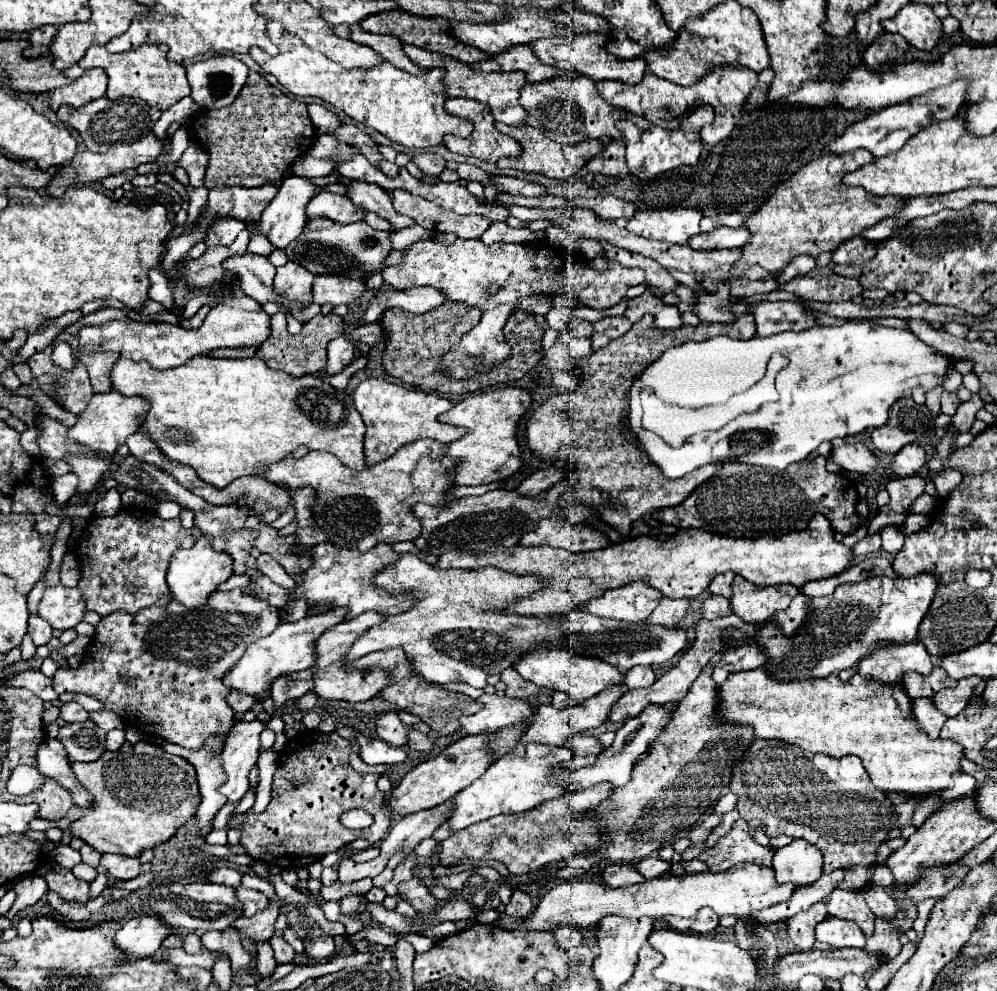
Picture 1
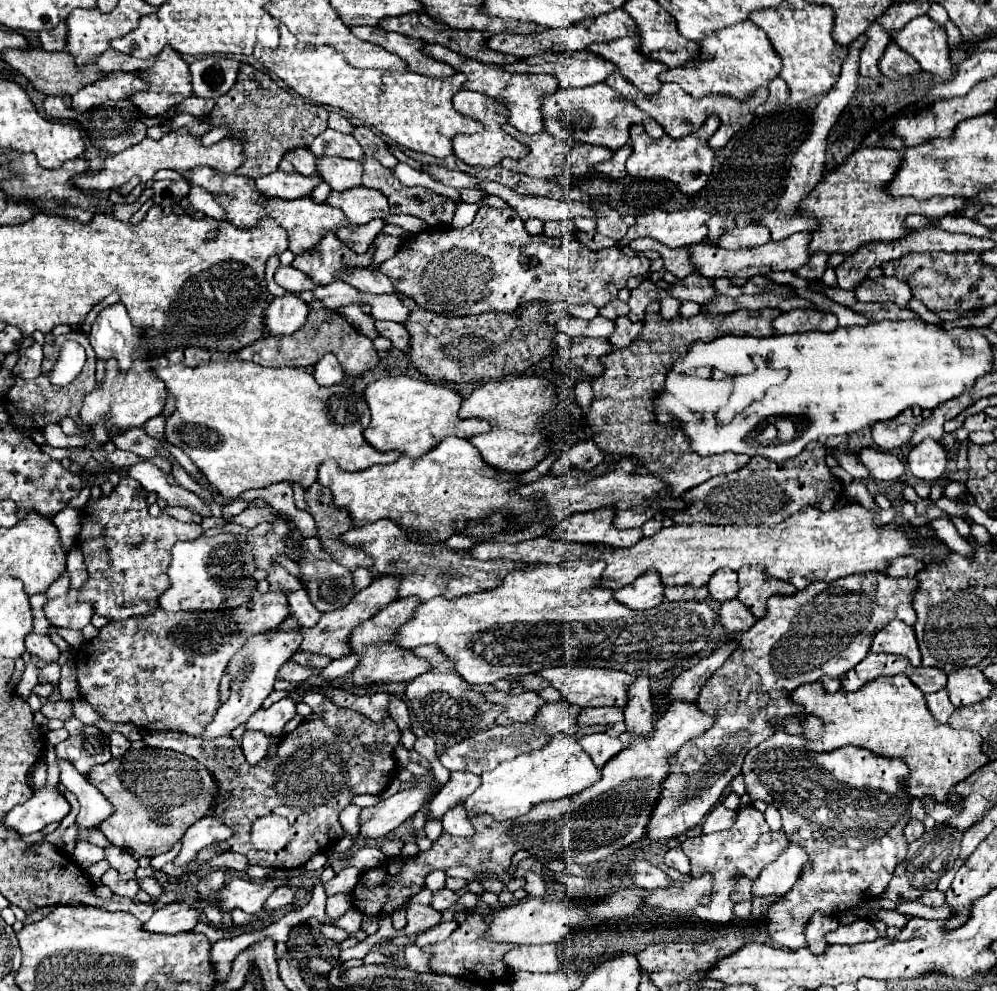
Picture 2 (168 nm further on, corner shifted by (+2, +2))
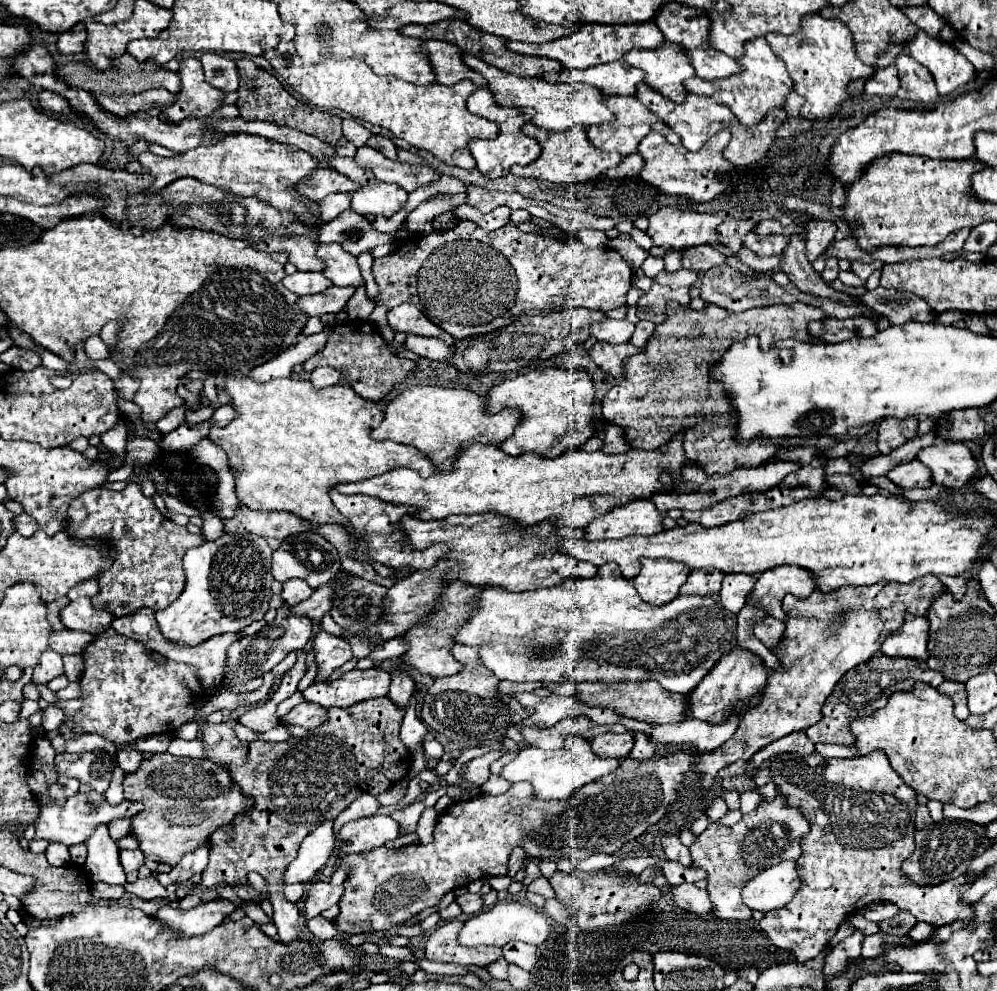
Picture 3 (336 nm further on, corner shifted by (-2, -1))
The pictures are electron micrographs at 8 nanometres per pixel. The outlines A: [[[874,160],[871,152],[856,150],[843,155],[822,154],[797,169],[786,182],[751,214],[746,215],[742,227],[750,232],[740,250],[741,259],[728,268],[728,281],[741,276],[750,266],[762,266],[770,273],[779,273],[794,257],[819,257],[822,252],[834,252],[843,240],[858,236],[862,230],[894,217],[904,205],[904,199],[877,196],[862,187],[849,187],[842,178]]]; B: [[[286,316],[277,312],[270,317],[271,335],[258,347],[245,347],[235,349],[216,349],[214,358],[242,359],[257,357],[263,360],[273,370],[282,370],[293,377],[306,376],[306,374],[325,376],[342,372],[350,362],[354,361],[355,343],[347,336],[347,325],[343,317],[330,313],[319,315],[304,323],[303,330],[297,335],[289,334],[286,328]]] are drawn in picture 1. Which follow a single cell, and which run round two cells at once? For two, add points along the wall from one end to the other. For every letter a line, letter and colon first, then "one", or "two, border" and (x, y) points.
A: one
B: two, border (346, 336), (335, 337), (326, 346), (325, 373)

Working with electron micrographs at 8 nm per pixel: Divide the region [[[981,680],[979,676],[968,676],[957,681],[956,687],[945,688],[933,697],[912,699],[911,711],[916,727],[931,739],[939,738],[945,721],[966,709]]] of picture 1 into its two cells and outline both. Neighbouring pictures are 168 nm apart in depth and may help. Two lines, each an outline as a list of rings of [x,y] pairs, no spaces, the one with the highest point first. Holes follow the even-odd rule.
[[[968,676],[968,678],[962,678],[957,681],[956,687],[945,688],[940,692],[937,692],[932,697],[932,704],[935,708],[939,709],[939,712],[945,714],[947,718],[957,716],[957,714],[966,709],[974,695],[976,686],[981,682],[979,676]]]
[[[920,697],[912,699],[912,718],[916,727],[923,731],[931,739],[940,737],[940,731],[948,720],[945,714],[939,712],[932,704],[932,697]]]

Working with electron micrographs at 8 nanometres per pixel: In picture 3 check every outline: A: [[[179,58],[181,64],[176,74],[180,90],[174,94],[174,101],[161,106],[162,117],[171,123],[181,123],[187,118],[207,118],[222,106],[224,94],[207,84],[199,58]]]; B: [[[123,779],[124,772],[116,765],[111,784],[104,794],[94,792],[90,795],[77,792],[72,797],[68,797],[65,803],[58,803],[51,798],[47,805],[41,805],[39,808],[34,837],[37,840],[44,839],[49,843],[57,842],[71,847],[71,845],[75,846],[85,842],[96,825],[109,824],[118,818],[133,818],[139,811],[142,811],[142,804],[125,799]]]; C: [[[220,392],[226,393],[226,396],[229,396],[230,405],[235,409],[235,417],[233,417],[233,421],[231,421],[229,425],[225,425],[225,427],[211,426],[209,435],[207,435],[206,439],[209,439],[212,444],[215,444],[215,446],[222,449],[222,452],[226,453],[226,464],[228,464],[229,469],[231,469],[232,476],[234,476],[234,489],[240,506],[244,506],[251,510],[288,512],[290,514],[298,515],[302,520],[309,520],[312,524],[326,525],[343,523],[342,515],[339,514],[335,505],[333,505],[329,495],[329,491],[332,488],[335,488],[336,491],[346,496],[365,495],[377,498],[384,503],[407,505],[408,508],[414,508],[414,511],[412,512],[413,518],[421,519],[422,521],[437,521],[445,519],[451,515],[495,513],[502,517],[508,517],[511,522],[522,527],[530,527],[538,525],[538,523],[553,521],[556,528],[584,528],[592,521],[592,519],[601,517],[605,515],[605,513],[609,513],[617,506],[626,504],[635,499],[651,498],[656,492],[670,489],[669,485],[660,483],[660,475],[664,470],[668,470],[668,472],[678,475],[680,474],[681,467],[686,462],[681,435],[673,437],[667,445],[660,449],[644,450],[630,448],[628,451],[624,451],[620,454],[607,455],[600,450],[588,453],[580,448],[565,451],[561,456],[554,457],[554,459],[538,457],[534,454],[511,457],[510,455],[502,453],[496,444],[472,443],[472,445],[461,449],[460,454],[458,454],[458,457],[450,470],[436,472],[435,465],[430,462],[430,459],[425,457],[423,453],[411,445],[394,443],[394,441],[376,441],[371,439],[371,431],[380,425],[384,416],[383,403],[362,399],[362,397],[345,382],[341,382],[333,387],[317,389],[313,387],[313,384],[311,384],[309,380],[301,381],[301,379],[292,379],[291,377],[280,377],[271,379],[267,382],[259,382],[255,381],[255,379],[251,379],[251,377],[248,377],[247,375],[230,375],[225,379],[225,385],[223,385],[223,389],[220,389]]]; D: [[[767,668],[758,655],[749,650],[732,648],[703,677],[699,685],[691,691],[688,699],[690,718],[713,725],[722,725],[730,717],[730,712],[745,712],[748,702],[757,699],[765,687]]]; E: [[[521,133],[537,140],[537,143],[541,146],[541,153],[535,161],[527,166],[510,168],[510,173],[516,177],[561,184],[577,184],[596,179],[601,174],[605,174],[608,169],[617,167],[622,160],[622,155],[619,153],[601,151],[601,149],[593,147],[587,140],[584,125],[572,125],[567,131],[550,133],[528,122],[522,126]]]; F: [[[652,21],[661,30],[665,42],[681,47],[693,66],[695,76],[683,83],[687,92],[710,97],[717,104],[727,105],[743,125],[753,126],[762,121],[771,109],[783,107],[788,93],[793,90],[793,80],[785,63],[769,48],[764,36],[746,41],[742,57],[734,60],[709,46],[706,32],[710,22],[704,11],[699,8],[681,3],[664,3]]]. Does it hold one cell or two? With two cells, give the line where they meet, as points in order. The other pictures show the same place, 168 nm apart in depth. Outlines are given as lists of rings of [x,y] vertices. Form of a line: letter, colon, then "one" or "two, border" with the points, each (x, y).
A: one
B: two, border (104, 794), (104, 798), (114, 805), (125, 800)
C: two, border (435, 473), (424, 477), (412, 468), (398, 466), (361, 480), (338, 481), (334, 487)
D: one
E: one
F: two, border (736, 60), (741, 70), (729, 76), (712, 79), (695, 76)

